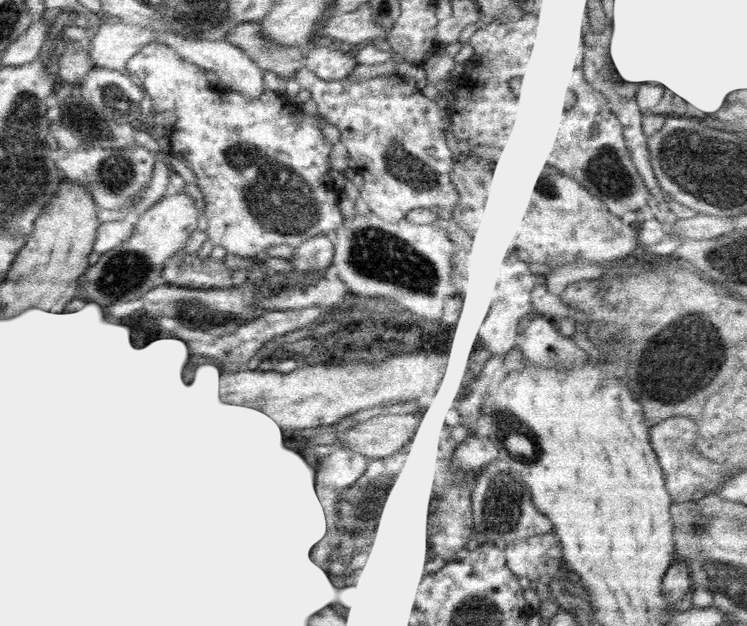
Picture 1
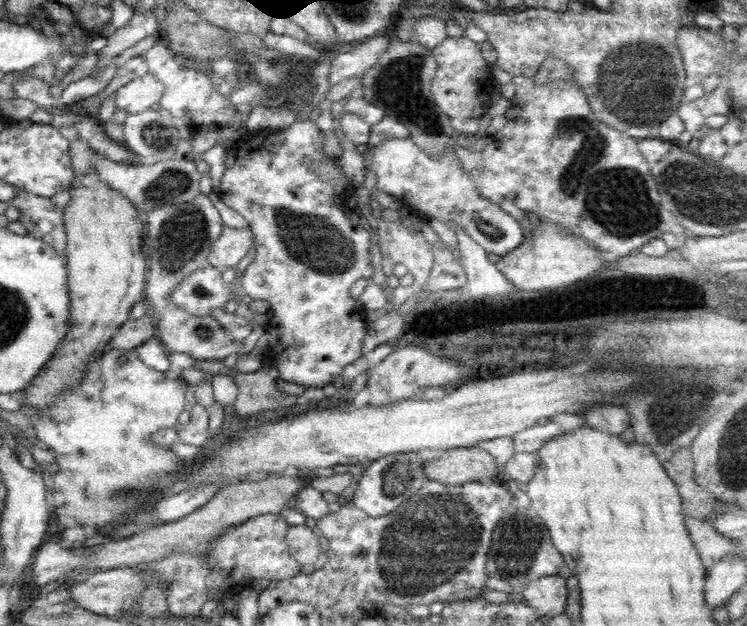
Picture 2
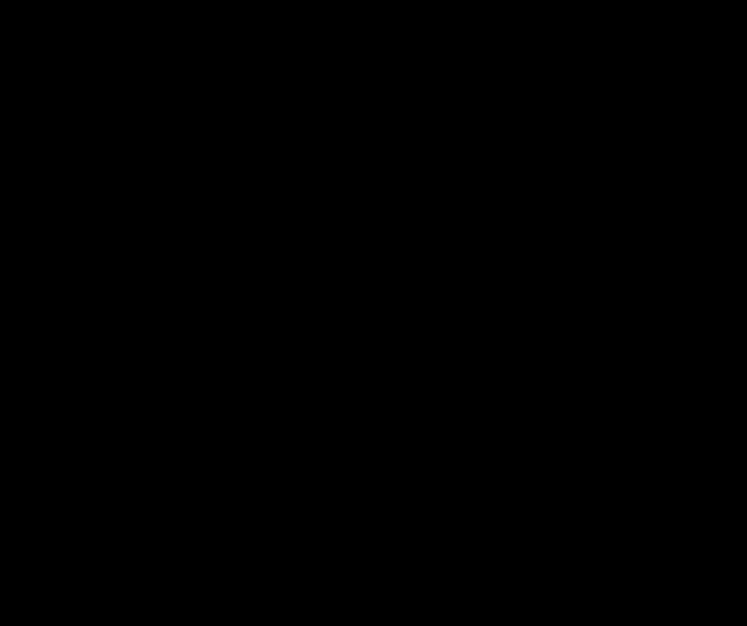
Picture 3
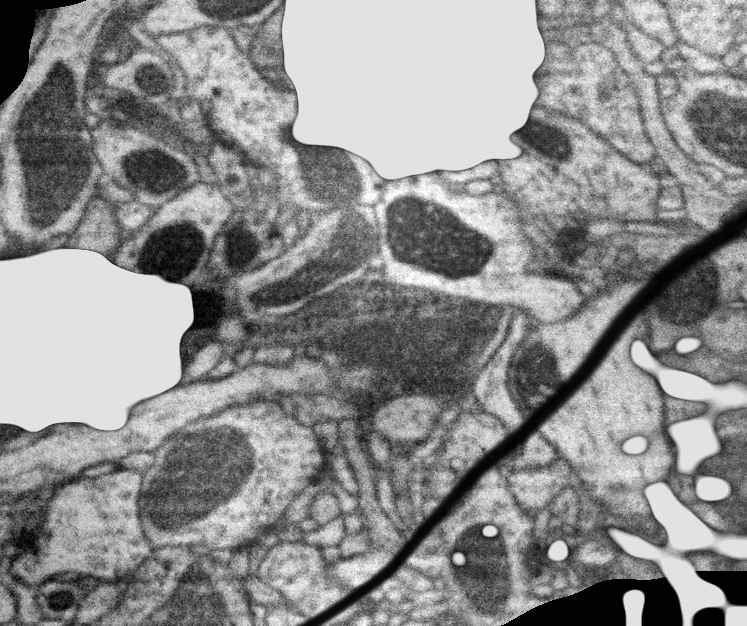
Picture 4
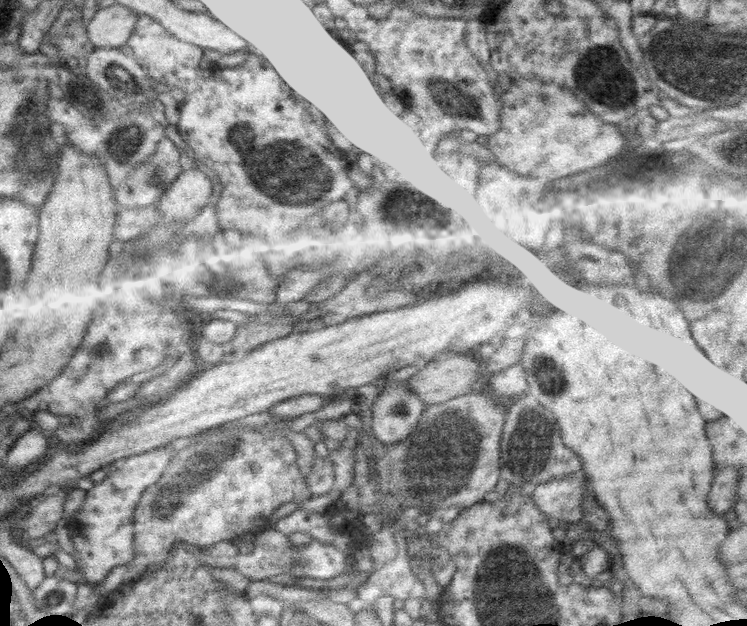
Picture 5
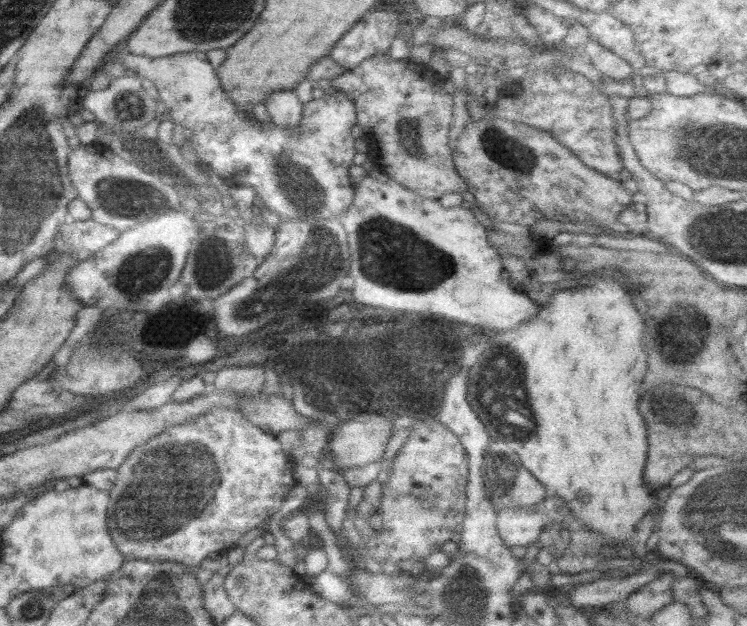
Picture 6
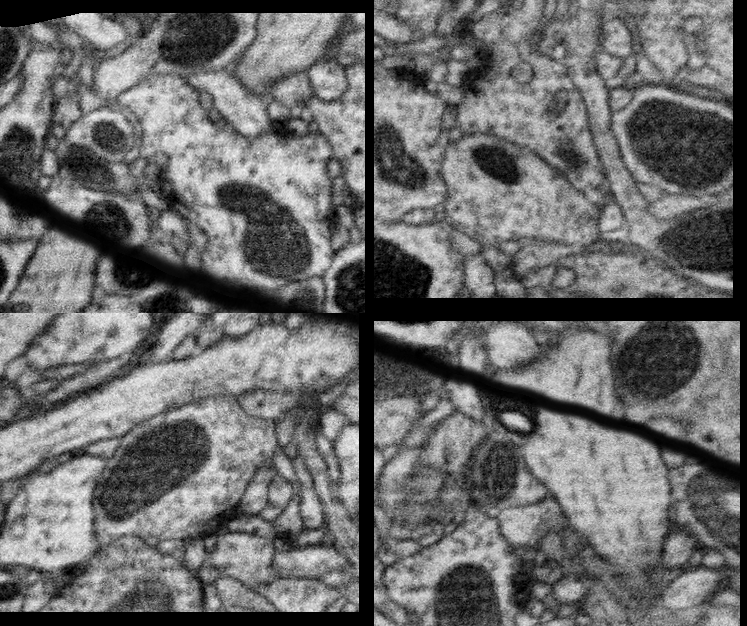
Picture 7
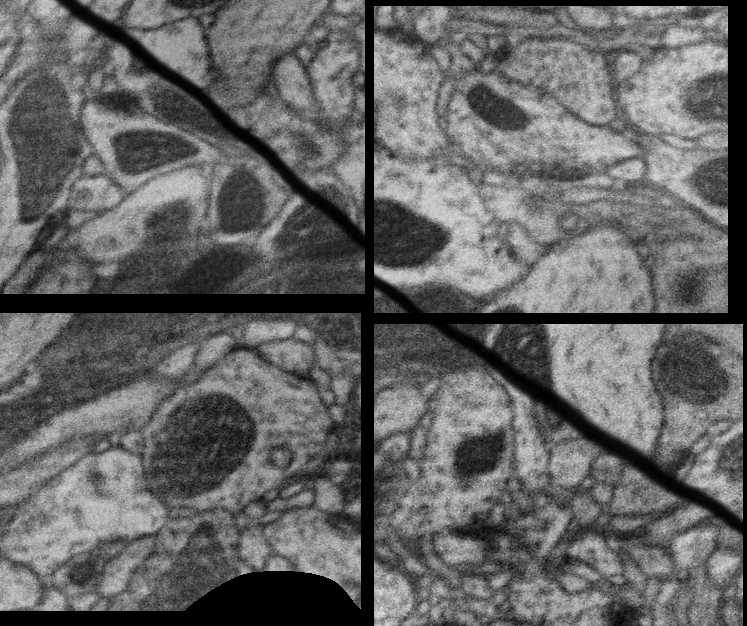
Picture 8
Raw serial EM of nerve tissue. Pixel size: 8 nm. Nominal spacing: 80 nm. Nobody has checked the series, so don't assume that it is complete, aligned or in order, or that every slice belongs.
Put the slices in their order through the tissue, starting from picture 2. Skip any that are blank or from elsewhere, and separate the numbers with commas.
2, 5, 1, 7, 4, 6, 8

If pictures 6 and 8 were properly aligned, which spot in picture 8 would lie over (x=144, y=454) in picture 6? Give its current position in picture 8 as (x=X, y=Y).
(x=175, y=412)

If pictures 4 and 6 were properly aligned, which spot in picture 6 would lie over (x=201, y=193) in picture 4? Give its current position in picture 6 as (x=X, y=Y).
(x=175, y=213)

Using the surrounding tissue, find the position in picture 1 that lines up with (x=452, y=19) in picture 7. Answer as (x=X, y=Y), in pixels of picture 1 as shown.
(x=449, y=27)

